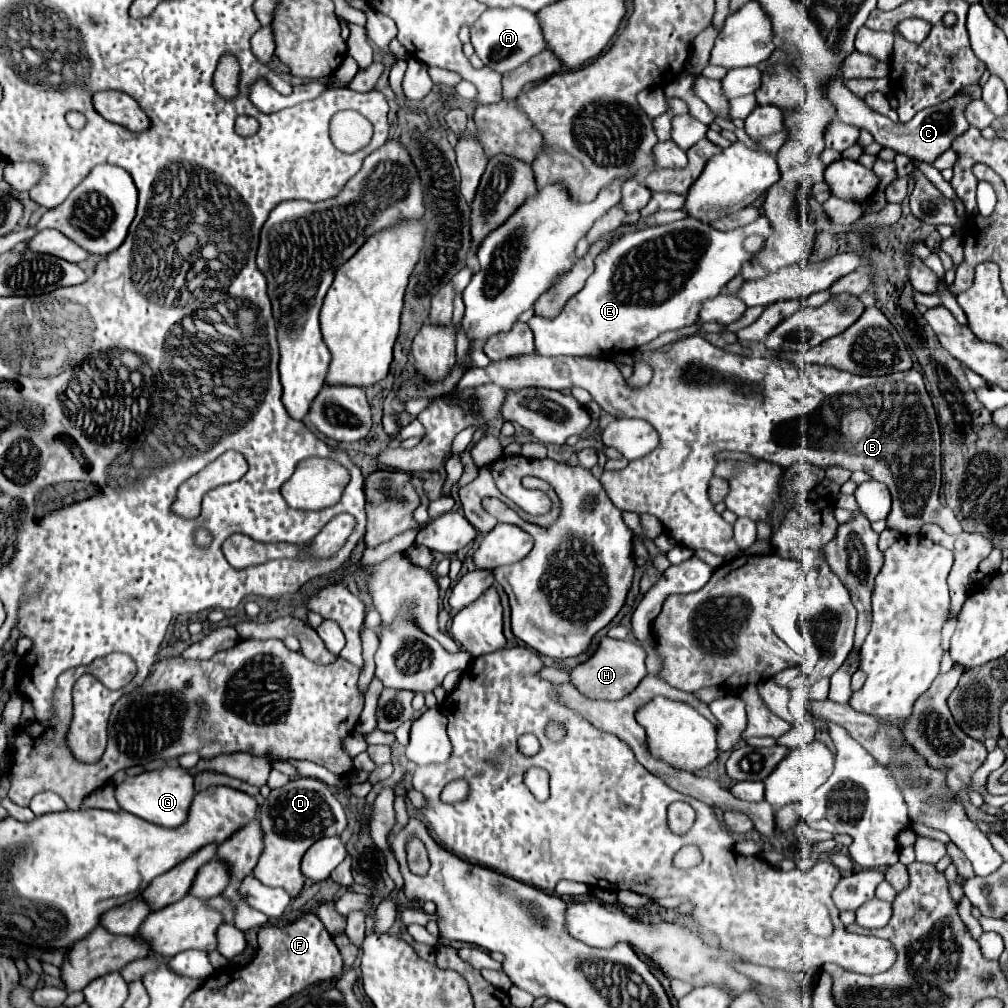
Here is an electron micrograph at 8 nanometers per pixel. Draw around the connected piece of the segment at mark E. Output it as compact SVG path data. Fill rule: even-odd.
M759 216L755 222L729 232L715 230L713 226L695 218L685 218L671 224L649 226L623 234L617 242L613 242L605 252L595 258L595 272L587 278L585 288L577 292L555 318L535 314L527 322L535 334L537 352L541 356L611 358L611 352L631 352L639 346L649 344L663 332L695 324L701 302L717 296L723 286L741 272L741 264L753 256L747 252L745 240L753 234L767 238L769 232L769 220L765 216Z

